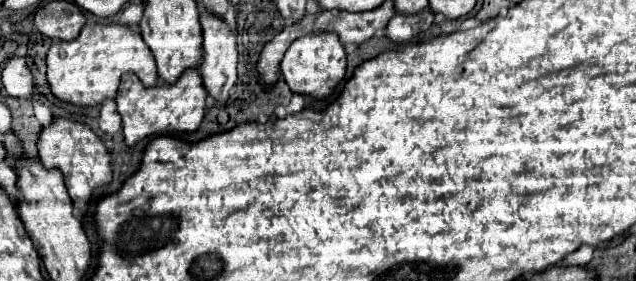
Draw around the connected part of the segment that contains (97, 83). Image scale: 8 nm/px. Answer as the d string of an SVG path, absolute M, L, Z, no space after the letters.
M103 21L95 25L95 31L79 33L77 39L53 43L47 51L47 81L55 97L79 105L99 105L107 97L115 97L121 75L133 71L143 83L155 85L157 67L151 49L141 39L139 33L133 33L127 25L115 21Z

